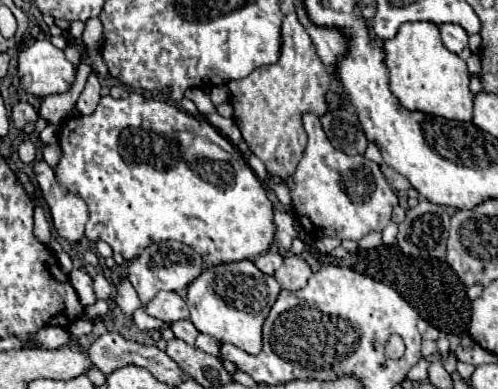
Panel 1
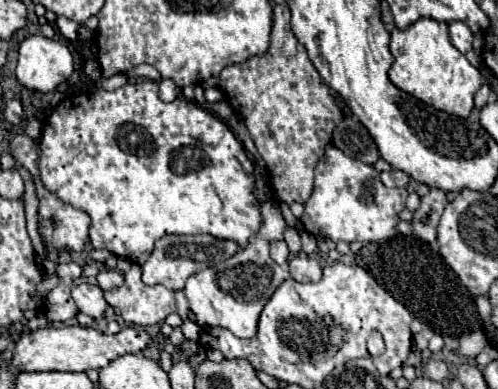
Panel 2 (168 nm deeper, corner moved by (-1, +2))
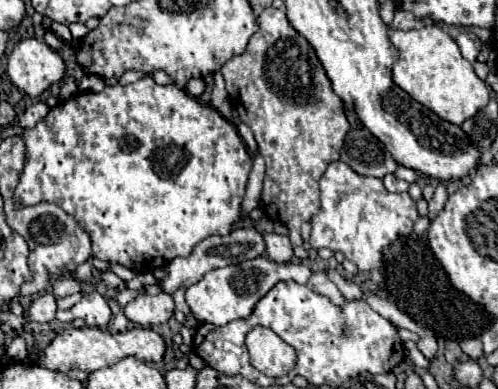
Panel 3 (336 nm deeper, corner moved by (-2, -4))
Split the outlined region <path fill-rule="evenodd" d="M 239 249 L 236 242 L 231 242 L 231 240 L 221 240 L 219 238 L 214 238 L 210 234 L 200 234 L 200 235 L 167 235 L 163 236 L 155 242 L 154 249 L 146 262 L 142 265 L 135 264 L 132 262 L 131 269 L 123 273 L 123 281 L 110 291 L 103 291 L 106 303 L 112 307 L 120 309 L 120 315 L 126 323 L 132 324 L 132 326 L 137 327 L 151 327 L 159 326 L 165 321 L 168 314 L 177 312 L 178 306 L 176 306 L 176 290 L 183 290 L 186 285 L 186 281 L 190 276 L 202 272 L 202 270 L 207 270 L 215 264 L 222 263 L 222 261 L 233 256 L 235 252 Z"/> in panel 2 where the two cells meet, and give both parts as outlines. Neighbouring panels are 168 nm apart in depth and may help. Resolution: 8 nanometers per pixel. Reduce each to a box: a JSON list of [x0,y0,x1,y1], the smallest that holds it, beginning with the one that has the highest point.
[[141,234,238,291],[103,262,177,327]]

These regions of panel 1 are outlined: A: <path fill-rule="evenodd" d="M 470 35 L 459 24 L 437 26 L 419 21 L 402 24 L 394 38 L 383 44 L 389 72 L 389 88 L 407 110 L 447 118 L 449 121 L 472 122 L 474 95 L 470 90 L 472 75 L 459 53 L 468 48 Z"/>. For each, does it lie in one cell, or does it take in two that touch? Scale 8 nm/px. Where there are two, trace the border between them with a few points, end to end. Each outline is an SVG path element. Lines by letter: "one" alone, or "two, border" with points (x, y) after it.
A: two, border (439, 26), (438, 29), (442, 43), (458, 55)

